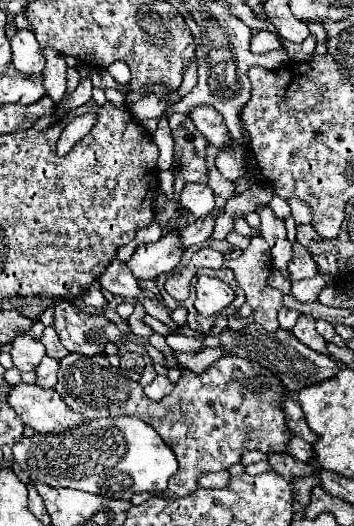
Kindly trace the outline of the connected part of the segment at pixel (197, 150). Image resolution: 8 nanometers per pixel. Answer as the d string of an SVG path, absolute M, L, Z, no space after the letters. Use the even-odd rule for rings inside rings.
M172 114L170 118L172 138L174 138L174 166L170 172L174 174L174 192L180 196L184 184L188 182L202 182L206 184L206 138L198 128L194 128L194 122L184 114Z

